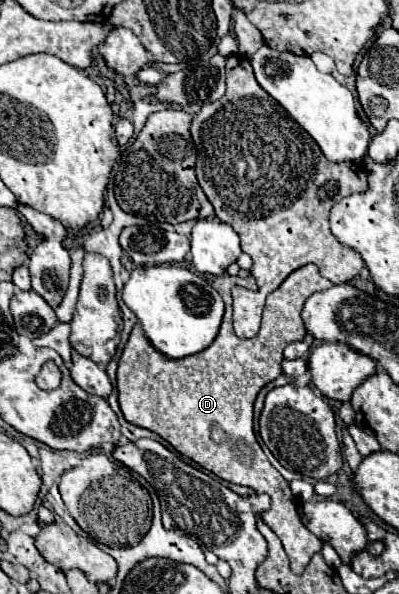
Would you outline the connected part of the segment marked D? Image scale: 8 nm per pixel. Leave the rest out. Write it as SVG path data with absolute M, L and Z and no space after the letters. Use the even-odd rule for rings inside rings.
M306 264L294 270L274 292L268 294L262 326L256 338L240 340L232 330L232 288L246 286L257 290L252 276L240 278L222 274L216 276L212 286L226 302L224 320L216 340L198 354L186 358L168 358L158 352L142 326L136 324L122 352L118 366L118 400L124 418L136 426L148 428L170 442L180 454L188 456L202 468L232 482L250 486L256 492L266 492L272 498L272 508L262 514L262 520L278 534L282 546L290 558L294 574L302 574L312 554L322 550L322 540L308 532L296 512L296 498L290 492L288 482L266 460L254 430L252 430L252 406L264 384L282 374L284 348L290 342L302 340L306 334L302 320L302 306L308 296L332 286L330 280L318 274L314 264Z

